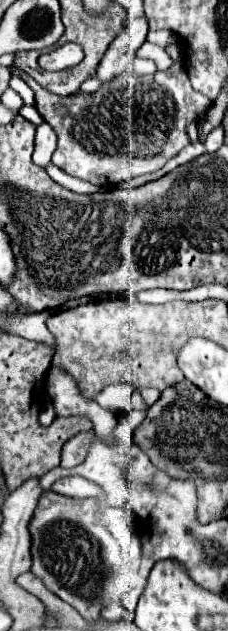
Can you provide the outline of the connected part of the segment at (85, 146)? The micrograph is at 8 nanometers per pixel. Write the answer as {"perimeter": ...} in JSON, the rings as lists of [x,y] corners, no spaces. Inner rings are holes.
{"perimeter":[[[174,62],[169,70],[151,76],[123,72],[101,84],[93,94],[77,92],[71,96],[57,96],[41,88],[25,72],[19,72],[19,76],[35,92],[37,112],[57,132],[59,142],[53,152],[53,164],[97,186],[115,186],[163,168],[167,160],[190,143],[187,126],[203,122],[211,108],[209,98],[191,88],[182,62]]]}

